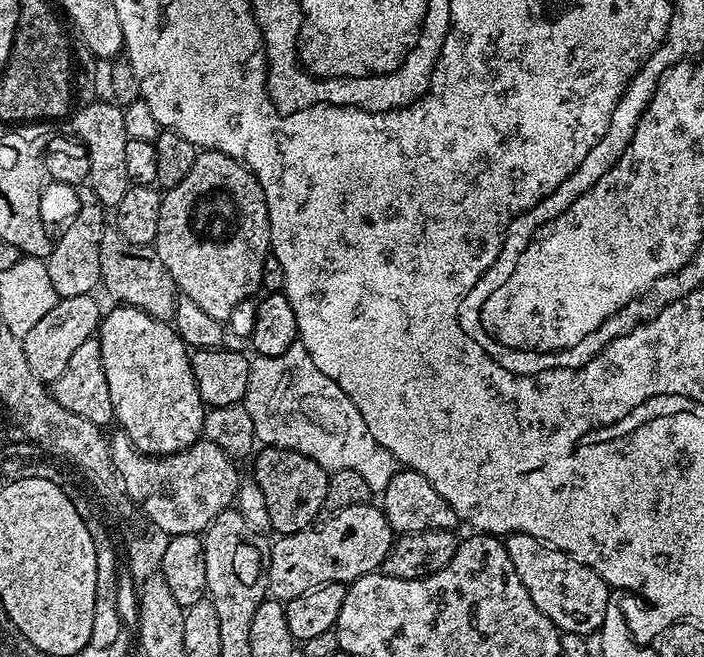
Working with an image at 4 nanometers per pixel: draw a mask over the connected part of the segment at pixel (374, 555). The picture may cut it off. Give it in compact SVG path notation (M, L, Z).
M369 502L350 506L341 512L325 515L319 522L308 528L298 530L289 536L280 536L277 544L271 545L266 556L266 592L273 600L286 602L290 598L298 598L298 594L306 594L306 590L314 590L314 586L322 586L326 582L351 582L359 576L375 573L383 565L389 550L392 548L394 533L383 511Z

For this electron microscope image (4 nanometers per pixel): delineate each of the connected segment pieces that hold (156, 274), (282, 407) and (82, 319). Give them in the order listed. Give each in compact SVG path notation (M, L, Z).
M108 226L102 234L98 258L103 291L108 291L116 299L117 305L137 308L155 320L171 321L176 309L178 289L170 270L162 266L162 258L158 258L153 245L126 242L126 238L122 238L115 227Z
M299 342L292 344L290 350L285 350L282 354L277 356L256 356L249 363L246 394L242 403L246 406L246 410L250 410L250 418L254 421L254 434L261 445L289 448L298 454L306 454L306 458L314 458L314 462L318 462L318 466L322 466L327 473L337 472L338 470L358 470L358 474L362 474L362 478L366 478L366 482L374 494L383 493L386 482L390 482L392 475L398 471L396 459L390 454L390 450L386 450L386 446L382 446L378 442L378 438L374 438L374 434L370 434L370 430L366 430L366 422L362 422L362 414L358 414L358 406L354 406L354 402L344 393L342 386L338 386L338 382L326 378L326 374L322 374L322 370L318 370L318 366L314 366L314 358L310 358L310 354Z
M78 294L74 298L57 299L54 310L45 314L31 330L22 338L26 362L30 362L30 370L38 374L38 378L45 382L55 382L62 370L70 363L70 357L82 342L93 339L97 335L102 311L97 297L92 294Z

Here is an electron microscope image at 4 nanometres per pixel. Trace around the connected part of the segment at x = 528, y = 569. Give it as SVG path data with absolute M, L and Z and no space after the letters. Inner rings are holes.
M511 533L504 540L504 549L506 554L510 554L510 562L514 562L514 570L518 570L522 586L526 586L526 594L534 598L534 606L538 606L538 610L550 618L554 627L561 632L573 632L584 637L599 632L602 618L606 618L610 589L597 572L567 552L544 544L530 534Z

